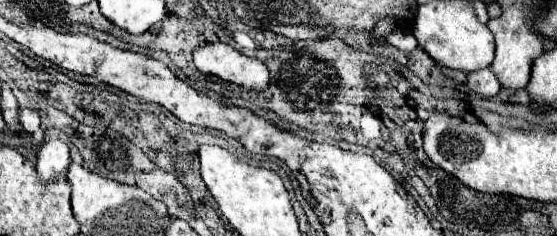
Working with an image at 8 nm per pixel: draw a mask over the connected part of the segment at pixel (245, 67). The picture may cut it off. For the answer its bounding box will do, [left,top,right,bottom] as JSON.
[194,43,270,91]

